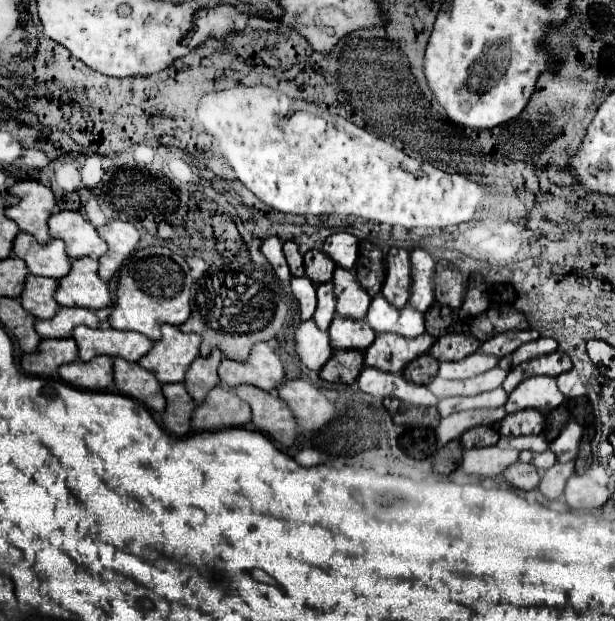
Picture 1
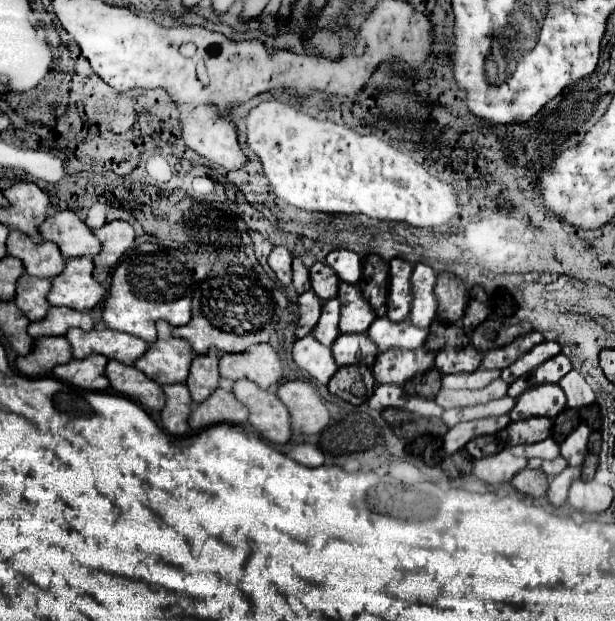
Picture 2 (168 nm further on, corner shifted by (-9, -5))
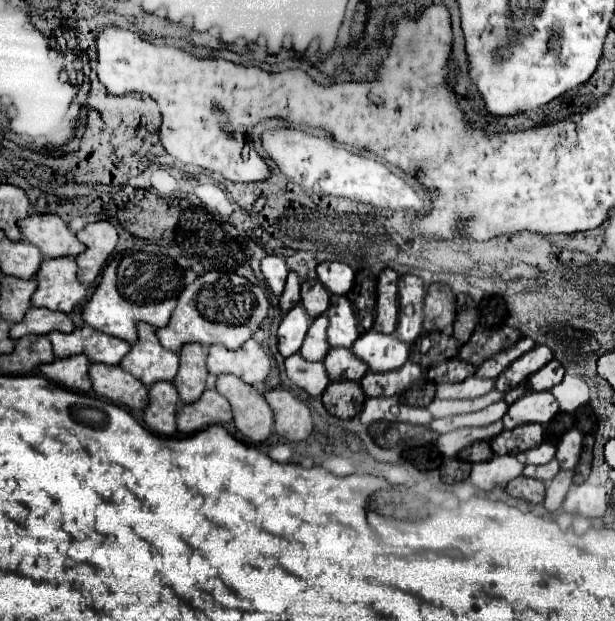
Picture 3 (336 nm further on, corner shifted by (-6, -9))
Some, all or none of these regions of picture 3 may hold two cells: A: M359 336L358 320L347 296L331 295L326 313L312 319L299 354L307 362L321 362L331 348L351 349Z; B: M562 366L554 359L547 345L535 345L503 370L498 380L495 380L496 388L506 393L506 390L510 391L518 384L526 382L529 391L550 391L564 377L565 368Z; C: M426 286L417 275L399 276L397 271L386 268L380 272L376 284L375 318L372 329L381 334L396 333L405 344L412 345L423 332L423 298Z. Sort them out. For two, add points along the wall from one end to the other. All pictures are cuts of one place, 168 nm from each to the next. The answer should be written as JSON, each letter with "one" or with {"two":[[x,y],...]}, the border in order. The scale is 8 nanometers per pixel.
{"A":{"two":[[326,313],[328,323],[325,336],[330,349]]},"B":{"two":[[553,359],[534,371],[526,381]]},"C":{"two":[[399,276],[397,282],[398,313],[395,332]]}}

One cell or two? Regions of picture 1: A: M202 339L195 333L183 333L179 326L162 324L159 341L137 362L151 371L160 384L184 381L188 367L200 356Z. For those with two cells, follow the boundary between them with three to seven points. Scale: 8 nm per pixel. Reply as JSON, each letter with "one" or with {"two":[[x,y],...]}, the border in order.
{"A":"one"}

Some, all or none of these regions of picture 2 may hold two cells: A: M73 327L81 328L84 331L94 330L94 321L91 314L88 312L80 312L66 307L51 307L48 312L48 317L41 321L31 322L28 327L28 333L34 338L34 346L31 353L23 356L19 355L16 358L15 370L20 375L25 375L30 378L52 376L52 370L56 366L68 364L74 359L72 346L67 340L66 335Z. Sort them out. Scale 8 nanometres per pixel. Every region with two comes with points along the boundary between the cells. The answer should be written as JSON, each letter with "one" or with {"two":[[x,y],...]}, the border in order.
{"A":{"two":[[65,337],[62,335],[49,335],[34,339]]}}

